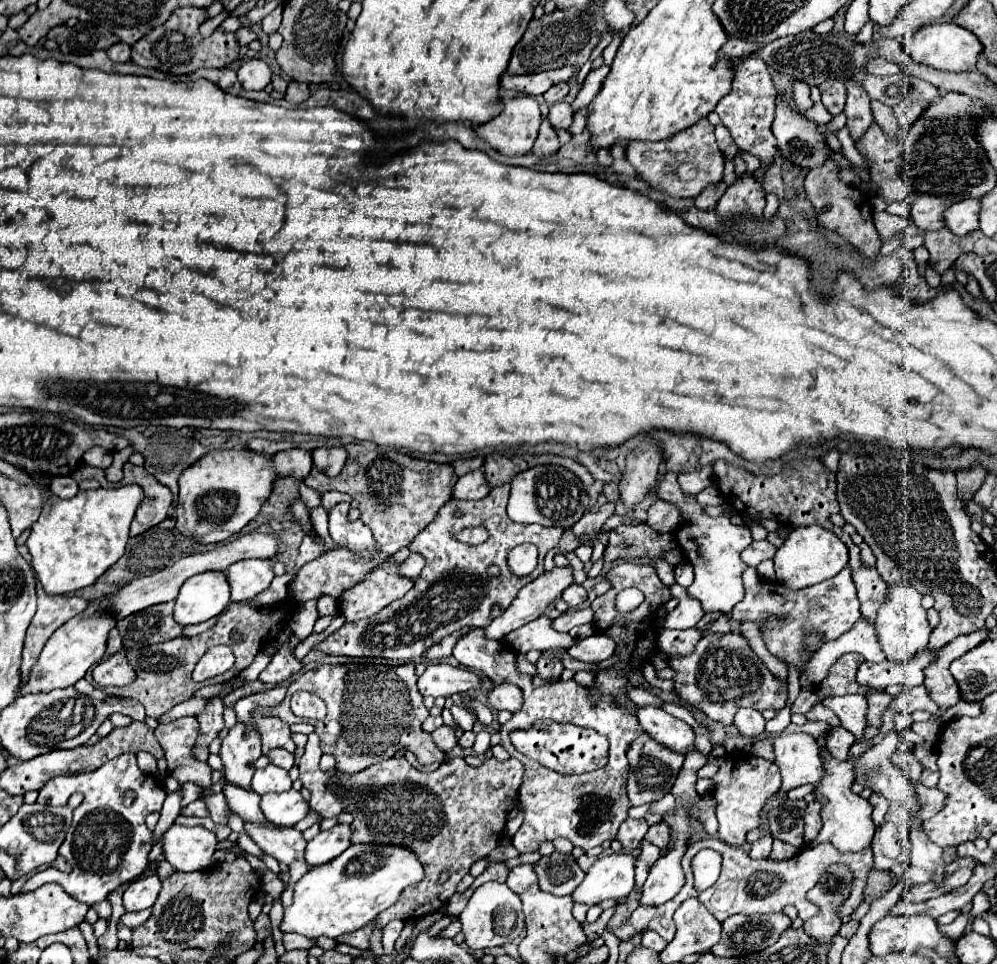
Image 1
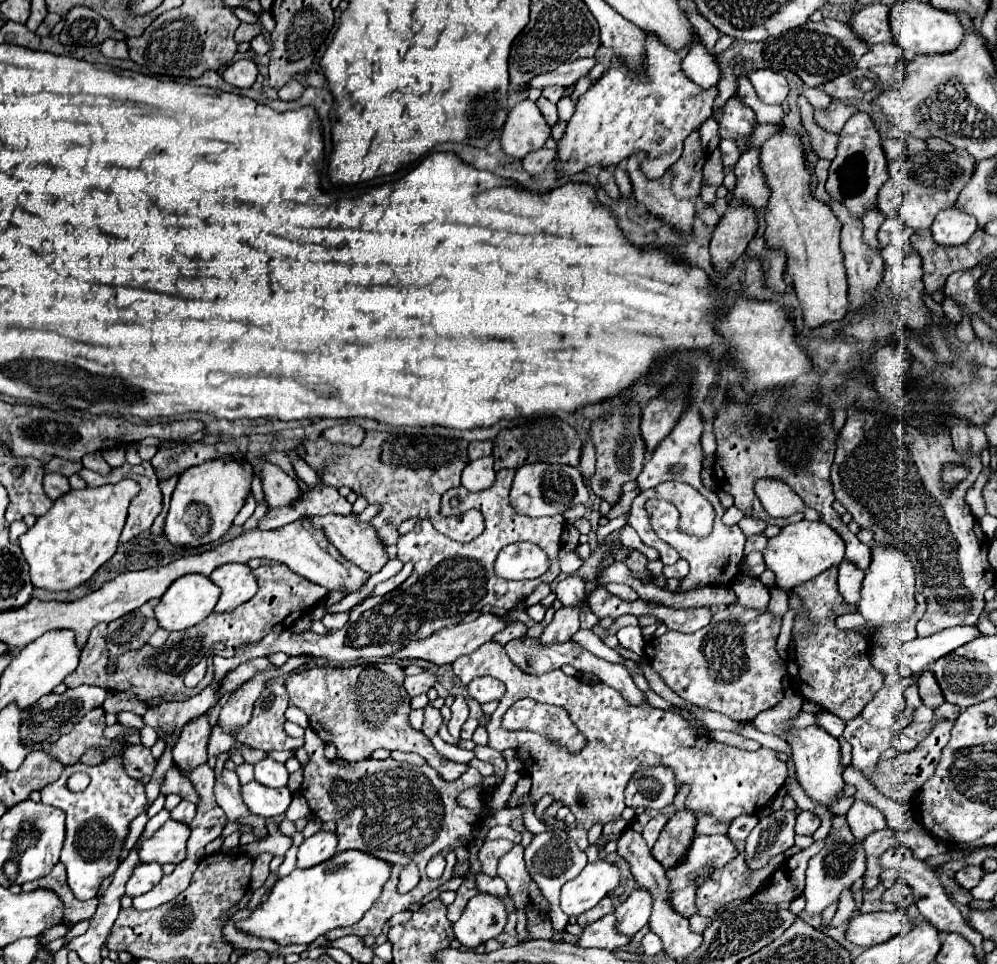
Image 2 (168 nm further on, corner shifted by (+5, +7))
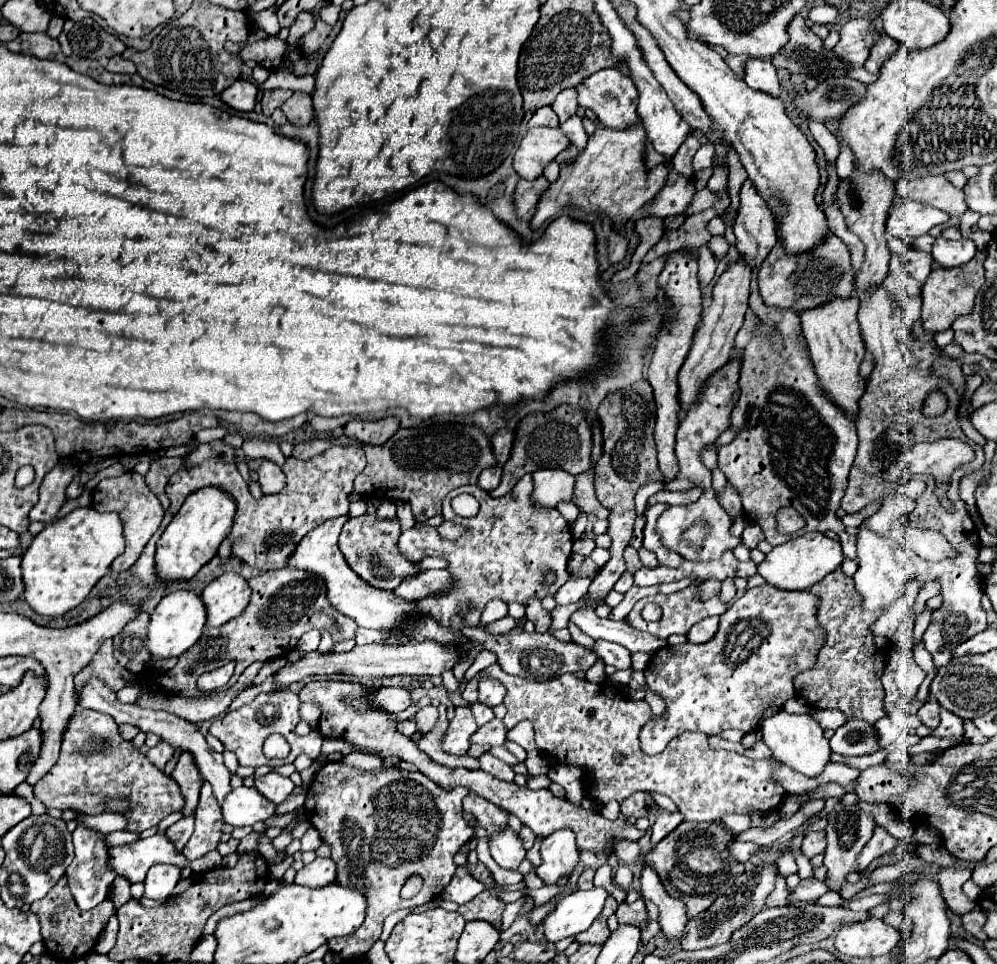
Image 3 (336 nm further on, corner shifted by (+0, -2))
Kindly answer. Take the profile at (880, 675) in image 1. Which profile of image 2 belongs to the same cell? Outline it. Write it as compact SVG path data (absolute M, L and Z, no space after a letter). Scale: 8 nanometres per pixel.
M956 626L926 638L914 638L906 644L894 648L894 660L898 664L908 666L912 672L920 672L926 666L932 666L938 658L946 656L958 646L980 636L980 630L974 626Z

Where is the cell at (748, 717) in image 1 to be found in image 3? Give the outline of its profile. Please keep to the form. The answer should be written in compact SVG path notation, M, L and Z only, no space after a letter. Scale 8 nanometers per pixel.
M781 709L779 713L775 713L773 717L769 717L763 723L761 735L763 735L763 741L767 743L767 747L777 757L777 761L789 765L791 769L795 769L795 771L799 771L803 775L815 777L829 763L829 757L831 757L829 741L823 737L823 729L819 725L819 721L813 719L809 713L791 715L791 713Z

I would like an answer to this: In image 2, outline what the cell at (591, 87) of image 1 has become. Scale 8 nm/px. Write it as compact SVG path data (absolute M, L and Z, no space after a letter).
M564 96L564 98L560 98L558 100L558 116L560 116L560 120L570 120L572 118L572 114L574 114L574 102L572 102L572 98L570 96Z

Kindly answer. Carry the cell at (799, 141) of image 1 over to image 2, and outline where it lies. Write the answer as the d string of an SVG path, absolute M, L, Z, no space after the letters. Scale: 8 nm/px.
M756 70L748 74L752 86L756 88L758 98L764 104L782 104L788 96L788 82L782 74L772 70Z

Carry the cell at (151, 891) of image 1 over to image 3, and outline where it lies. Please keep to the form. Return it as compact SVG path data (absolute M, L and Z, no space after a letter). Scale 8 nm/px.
M155 865L149 869L145 879L145 897L149 899L167 899L173 887L181 879L181 867L177 865Z

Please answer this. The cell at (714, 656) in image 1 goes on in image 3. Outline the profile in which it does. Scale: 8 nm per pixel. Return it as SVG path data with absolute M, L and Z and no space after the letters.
M763 583L747 589L747 593L721 615L721 625L713 641L701 645L683 643L657 651L645 669L645 683L649 691L665 701L667 709L661 717L651 717L641 729L641 749L647 755L657 755L671 739L685 731L701 731L705 735L719 735L725 729L757 731L763 719L775 715L787 699L795 697L795 675L813 669L817 663L817 653L825 645L825 629L817 621L817 607L819 597L811 591L781 591Z

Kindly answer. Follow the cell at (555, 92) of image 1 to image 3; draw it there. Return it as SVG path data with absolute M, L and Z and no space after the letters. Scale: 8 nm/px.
M565 89L565 91L561 91L561 93L557 95L557 99L553 101L551 107L553 107L553 111L557 113L559 121L565 123L569 117L573 117L573 115L577 113L577 107L579 107L579 103L577 103L577 91L575 91L575 89Z

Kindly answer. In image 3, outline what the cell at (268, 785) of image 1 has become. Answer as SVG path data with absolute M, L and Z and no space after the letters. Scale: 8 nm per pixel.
M267 773L263 777L255 779L255 789L269 801L273 801L275 805L279 805L281 801L285 801L289 797L289 793L295 789L293 781L289 777L283 777L279 773Z

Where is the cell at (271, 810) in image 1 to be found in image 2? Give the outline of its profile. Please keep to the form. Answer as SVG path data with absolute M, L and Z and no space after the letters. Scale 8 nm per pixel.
M250 782L250 784L242 786L242 792L244 792L244 802L248 804L250 812L254 812L262 818L272 818L272 816L284 814L292 802L292 794L286 786L268 788L258 782Z

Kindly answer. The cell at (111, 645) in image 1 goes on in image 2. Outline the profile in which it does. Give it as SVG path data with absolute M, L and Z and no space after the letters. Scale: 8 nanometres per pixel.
M266 564L266 566L260 566L254 570L256 572L256 578L258 578L258 592L254 594L254 598L250 598L248 602L240 604L238 608L234 608L232 612L212 612L212 616L208 616L206 620L202 620L200 624L192 626L192 628L186 628L186 630L180 630L180 632L170 632L170 638L168 642L162 646L162 648L154 648L150 644L144 644L140 650L134 650L134 652L126 652L118 658L118 670L114 674L108 674L106 672L106 660L108 660L108 646L106 646L106 624L98 624L96 628L92 628L90 632L90 638L82 650L82 660L78 664L78 670L72 672L68 676L68 680L64 680L64 684L68 688L72 686L80 686L80 684L90 684L90 686L100 686L108 692L132 692L136 698L140 698L142 702L146 702L148 706L156 706L156 704L164 704L164 702L170 702L170 700L188 700L192 696L192 688L186 688L184 686L184 674L194 666L198 664L208 648L214 644L214 642L224 642L224 646L232 648L238 648L238 646L244 646L244 644L252 644L252 642L258 642L262 640L276 624L282 624L286 618L290 620L298 620L302 614L306 614L312 606L316 606L326 594L328 590L324 590L320 584L312 584L310 580L298 576L296 572L292 572L290 568L286 568L286 564Z

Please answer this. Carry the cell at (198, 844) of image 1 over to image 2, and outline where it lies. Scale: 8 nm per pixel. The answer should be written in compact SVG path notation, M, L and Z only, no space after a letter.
M168 820L152 838L140 846L140 862L180 864L186 858L186 842L190 828L182 822Z

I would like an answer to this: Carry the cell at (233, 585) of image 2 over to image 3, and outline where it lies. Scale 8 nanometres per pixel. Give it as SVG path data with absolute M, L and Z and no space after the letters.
M223 573L213 579L201 593L203 605L207 609L207 625L221 627L245 609L249 603L251 589L247 581L237 573Z

